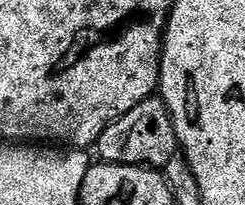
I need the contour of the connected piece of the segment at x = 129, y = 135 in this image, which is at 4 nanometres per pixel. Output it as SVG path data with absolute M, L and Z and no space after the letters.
M155 95L144 99L144 103L136 103L128 115L116 119L116 123L112 123L104 135L100 135L96 152L107 165L144 165L157 170L166 166L173 157L179 156L176 127L161 96Z

